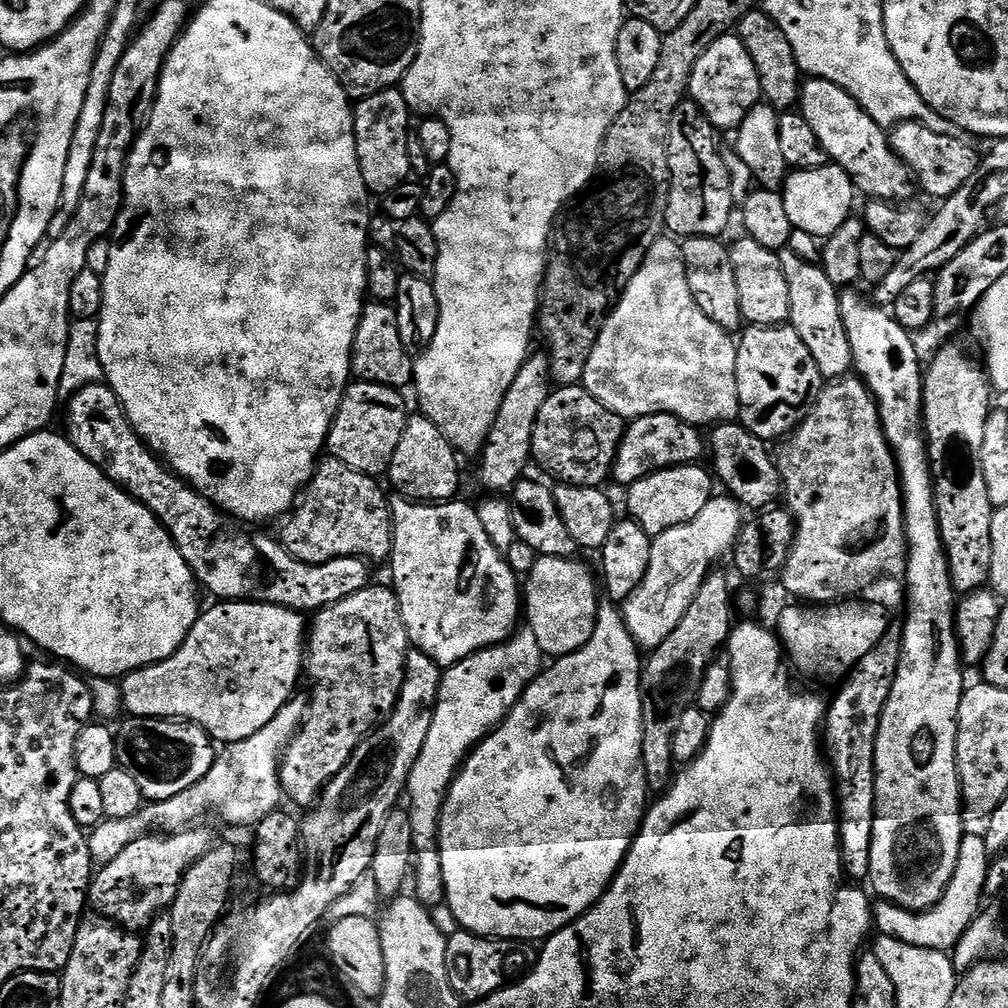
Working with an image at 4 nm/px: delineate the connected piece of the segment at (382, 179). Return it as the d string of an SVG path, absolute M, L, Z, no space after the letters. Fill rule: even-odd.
M399 87L375 92L373 96L363 97L355 105L352 121L354 122L354 134L356 135L358 166L362 170L362 182L367 186L373 197L376 195L376 198L383 198L387 192L394 190L411 177L408 176L412 172L412 152L408 149L408 136L410 140L408 116L410 117L410 109L403 91Z

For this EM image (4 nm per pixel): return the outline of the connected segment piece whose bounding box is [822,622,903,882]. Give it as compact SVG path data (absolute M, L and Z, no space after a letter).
M889 623L888 633L839 685L841 688L837 690L836 697L827 705L822 725L822 748L838 785L838 823L844 867L847 875L856 882L867 881L870 870L870 842L874 838L876 813L876 735L884 704L890 698L890 690L898 674L902 640L901 625Z

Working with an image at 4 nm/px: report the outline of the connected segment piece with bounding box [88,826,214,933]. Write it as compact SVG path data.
M193 826L183 832L149 834L130 842L114 862L103 865L93 875L88 888L88 903L101 912L105 921L126 932L139 933L165 910L171 909L182 878L194 862L203 858L212 847L212 832L204 826Z

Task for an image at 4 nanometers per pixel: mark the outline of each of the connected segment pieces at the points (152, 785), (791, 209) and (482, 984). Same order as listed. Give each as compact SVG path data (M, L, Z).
M132 718L129 721L124 729L119 729L116 754L119 767L137 780L145 801L174 798L210 774L218 748L212 737L197 724L159 718Z
M827 163L814 170L792 170L785 178L782 195L786 202L786 214L790 214L790 222L797 233L805 232L808 236L827 238L832 235L837 226L843 226L853 215L852 207L856 204L858 189L852 179L834 163Z
M456 930L448 936L446 950L450 986L461 1001L485 1000L487 996L525 979L536 967L537 955L537 945L526 940L498 940L494 936L475 936L472 932Z

